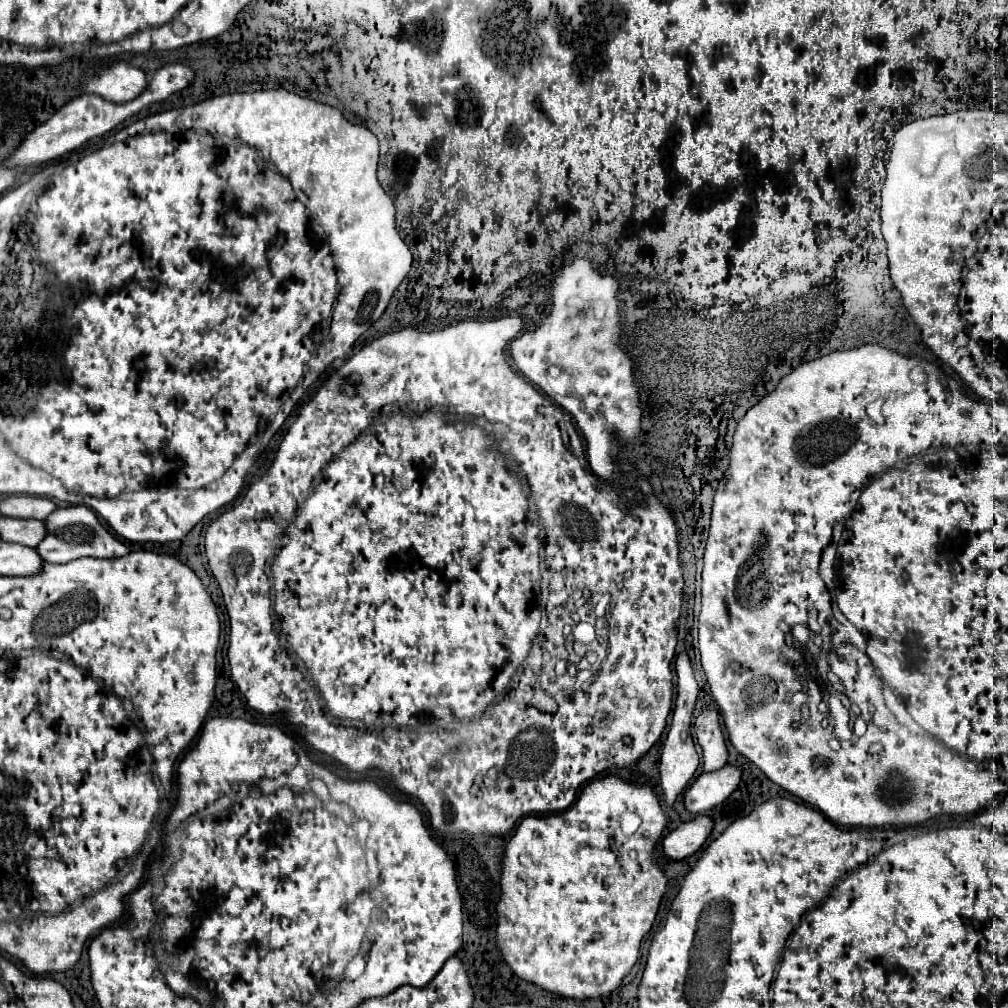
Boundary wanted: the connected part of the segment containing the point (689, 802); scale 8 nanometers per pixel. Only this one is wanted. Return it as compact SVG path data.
M725 764L715 772L703 772L685 792L685 808L693 814L703 814L719 806L731 792L741 784L741 768L735 764Z

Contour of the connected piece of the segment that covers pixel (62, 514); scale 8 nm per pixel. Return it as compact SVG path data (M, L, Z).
M69 506L55 510L47 520L47 536L37 546L37 552L41 552L43 560L47 562L71 562L77 558L121 558L129 554L127 544L123 544L117 536L113 536L99 518L85 506Z

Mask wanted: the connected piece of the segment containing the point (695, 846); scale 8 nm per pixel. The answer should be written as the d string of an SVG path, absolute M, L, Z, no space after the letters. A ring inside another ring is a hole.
M695 816L693 820L677 826L663 840L665 854L675 860L695 854L705 844L705 840L711 836L713 824L715 822L711 816Z

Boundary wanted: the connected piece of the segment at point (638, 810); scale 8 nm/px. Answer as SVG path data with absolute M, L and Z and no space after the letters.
M609 774L605 778L597 778L589 782L577 804L571 808L557 812L557 814L541 814L541 816L525 816L519 826L515 828L513 836L503 848L503 860L501 860L501 898L497 902L497 928L495 928L495 942L501 950L503 960L509 964L509 968L525 982L531 982L539 988L545 988L549 992L573 998L573 1000L587 1000L587 998L603 998L615 992L623 978L629 974L629 970L635 966L639 958L639 946L643 936L651 930L655 922L655 914L659 910L661 898L667 888L667 876L657 860L657 842L663 836L663 830L669 824L669 814L665 806L661 804L659 796L655 794L651 784L635 784L625 782L615 774Z

